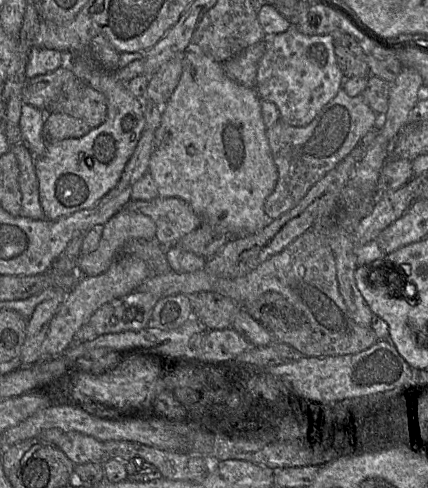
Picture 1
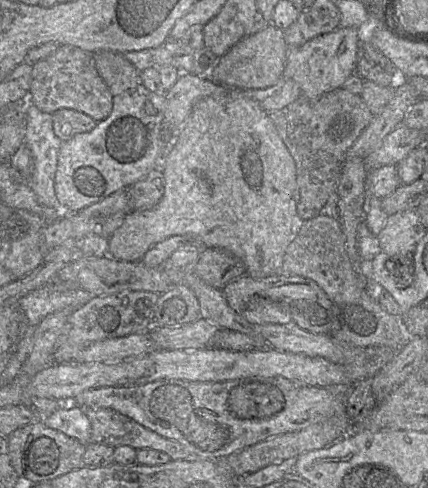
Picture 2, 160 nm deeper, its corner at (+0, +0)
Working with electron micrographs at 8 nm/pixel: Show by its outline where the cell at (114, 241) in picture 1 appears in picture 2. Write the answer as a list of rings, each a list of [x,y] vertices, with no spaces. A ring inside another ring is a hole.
[[[219,87],[212,95],[199,99],[194,104],[189,116],[175,136],[172,147],[163,159],[161,173],[164,181],[164,193],[161,200],[150,209],[132,211],[124,219],[108,240],[109,257],[123,262],[140,262],[144,255],[158,243],[173,236],[191,236],[199,239],[206,248],[218,248],[238,258],[244,266],[244,275],[255,279],[263,279],[280,274],[285,251],[304,223],[304,220],[297,213],[299,192],[296,180],[296,165],[269,113],[257,101],[247,97],[245,90]]]

